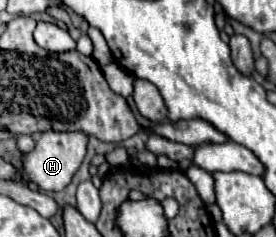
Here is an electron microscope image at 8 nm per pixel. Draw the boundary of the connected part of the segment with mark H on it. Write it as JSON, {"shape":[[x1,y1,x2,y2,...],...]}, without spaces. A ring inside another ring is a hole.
{"shape":[[43,132,37,138,35,150,23,156,23,164,18,172,25,183,35,182,45,192,59,192,71,182,73,174,79,170,83,158,85,158,85,150,87,150,87,136,85,134,79,134,79,132,71,132,71,134]]}

